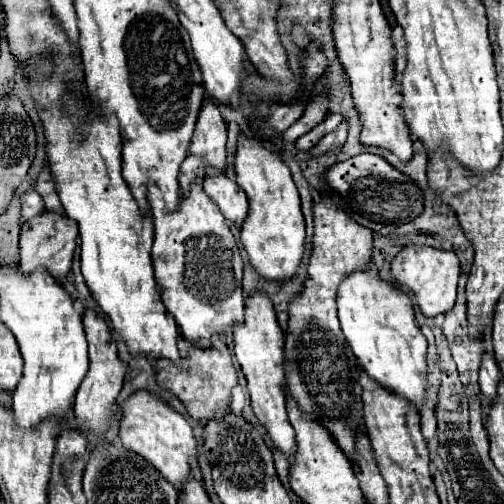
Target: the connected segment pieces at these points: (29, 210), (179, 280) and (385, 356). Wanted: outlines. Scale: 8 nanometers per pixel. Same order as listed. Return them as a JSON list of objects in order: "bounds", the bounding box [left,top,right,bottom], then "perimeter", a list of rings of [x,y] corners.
[{"bounds":[20,190,44,220],"perimeter":[[[26,190],[20,196],[20,204],[22,204],[22,220],[30,220],[44,212],[44,200],[36,190]]]},{"bounds":[148,180,242,348],"perimeter":[[[202,180],[190,186],[188,196],[180,194],[180,204],[174,212],[166,212],[162,192],[154,182],[148,182],[148,202],[154,212],[154,246],[152,260],[156,282],[162,286],[162,300],[174,316],[180,332],[190,342],[206,348],[214,334],[242,322],[242,256],[216,202],[208,198]]]},{"bounds":[338,264,426,408],"perimeter":[[[374,264],[348,274],[338,286],[338,318],[360,366],[382,386],[422,408],[426,396],[426,338],[414,320],[410,298],[380,278]]]}]

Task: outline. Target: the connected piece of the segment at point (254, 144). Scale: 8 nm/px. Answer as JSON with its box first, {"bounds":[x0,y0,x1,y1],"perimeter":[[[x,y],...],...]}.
{"bounds":[234,132,304,282],"perimeter":[[[240,132],[234,170],[238,186],[248,196],[248,216],[244,218],[240,234],[248,258],[264,278],[286,282],[298,270],[304,252],[304,216],[300,212],[300,196],[290,168],[284,164],[280,154],[262,144],[260,136],[254,136],[254,132]]]}

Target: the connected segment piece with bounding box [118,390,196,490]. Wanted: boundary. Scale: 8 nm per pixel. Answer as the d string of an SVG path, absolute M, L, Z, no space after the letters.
M136 390L122 404L122 420L120 420L118 436L128 450L142 454L152 466L156 466L166 476L166 480L176 490L180 490L184 478L188 478L190 474L188 458L196 456L196 440L190 424L182 414L178 414L172 406L162 402L158 396L146 390Z

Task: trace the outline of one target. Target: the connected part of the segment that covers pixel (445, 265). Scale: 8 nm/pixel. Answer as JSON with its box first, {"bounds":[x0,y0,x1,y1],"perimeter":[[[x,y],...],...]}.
{"bounds":[392,242,460,318],"perimeter":[[[414,242],[414,244],[404,246],[398,252],[398,256],[394,258],[392,276],[402,288],[406,288],[414,294],[422,314],[432,318],[432,316],[448,312],[454,306],[456,284],[458,284],[458,276],[460,276],[460,262],[452,250],[440,250],[440,248],[432,248],[432,246]]]}

